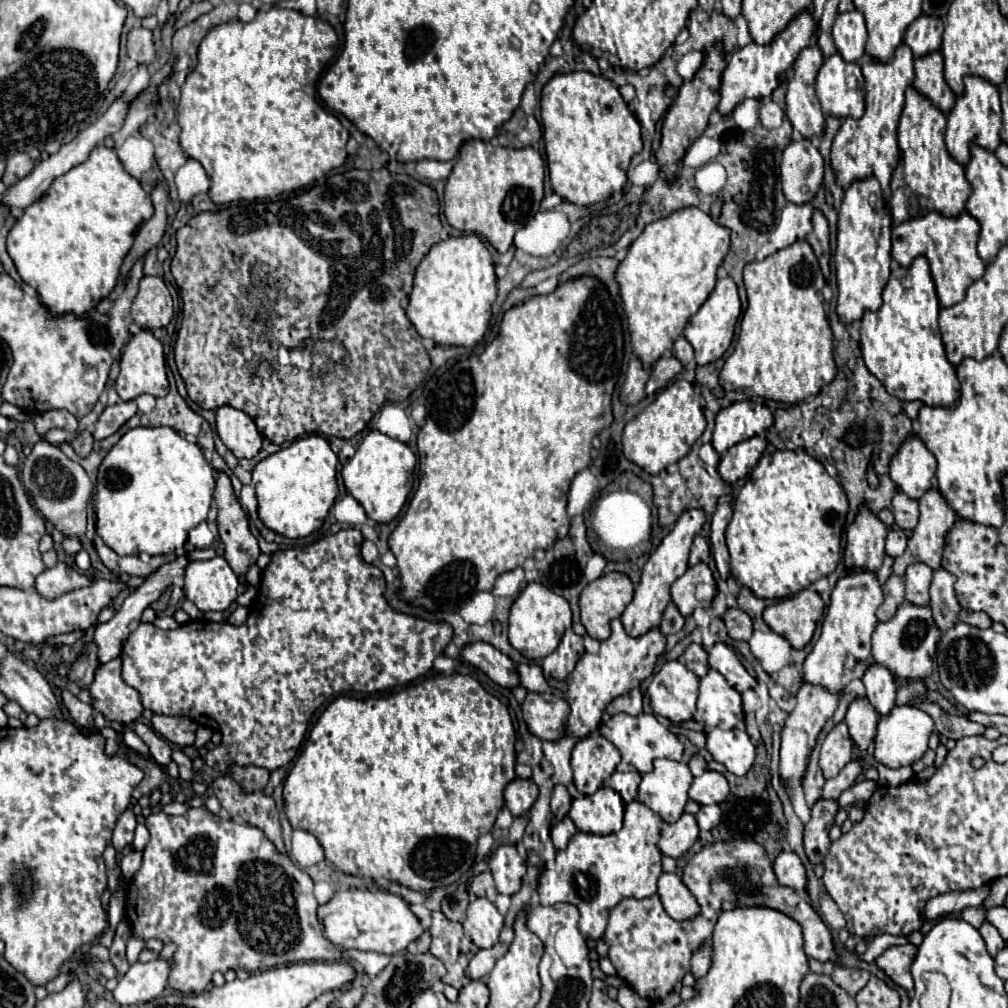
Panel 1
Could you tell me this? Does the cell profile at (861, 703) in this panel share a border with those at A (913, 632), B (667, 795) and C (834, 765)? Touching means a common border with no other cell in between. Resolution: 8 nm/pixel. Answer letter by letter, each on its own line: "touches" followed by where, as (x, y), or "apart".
A: apart
B: apart
C: touches (849, 732)

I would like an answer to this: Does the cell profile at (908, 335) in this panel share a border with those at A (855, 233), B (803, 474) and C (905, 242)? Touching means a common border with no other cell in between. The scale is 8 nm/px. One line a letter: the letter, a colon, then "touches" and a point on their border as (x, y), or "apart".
A: touches (881, 296)
B: apart
C: touches (930, 273)

